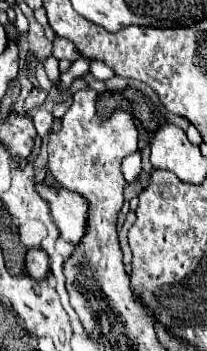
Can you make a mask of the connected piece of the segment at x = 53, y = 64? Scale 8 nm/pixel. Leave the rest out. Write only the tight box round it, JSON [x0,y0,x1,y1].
[45,56,61,84]

